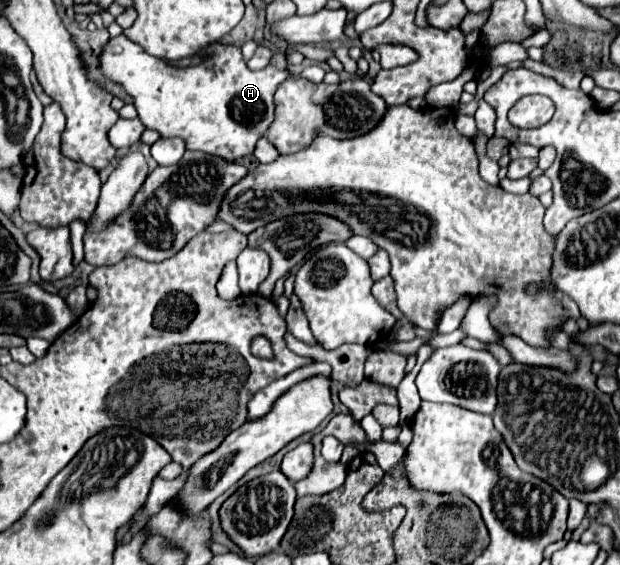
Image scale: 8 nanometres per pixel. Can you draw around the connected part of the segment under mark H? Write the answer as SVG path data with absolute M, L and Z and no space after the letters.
M118 36L102 46L98 60L100 72L132 96L138 118L146 128L160 132L162 138L182 138L188 150L238 160L254 152L256 140L264 136L274 120L272 96L278 84L284 82L286 72L274 66L250 70L238 46L212 44L206 48L206 54L208 60L198 66L174 68L146 54L126 36Z

